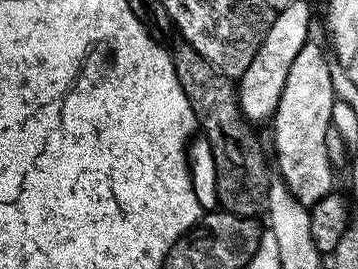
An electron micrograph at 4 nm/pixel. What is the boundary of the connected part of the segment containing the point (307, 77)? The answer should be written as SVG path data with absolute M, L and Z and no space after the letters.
M310 40L299 48L291 69L287 72L287 84L283 88L283 96L279 100L277 110L273 113L271 127L273 126L273 150L277 153L275 170L279 177L287 184L287 188L305 206L313 206L323 196L327 196L334 189L333 174L335 168L327 156L327 132L333 120L333 81L331 80L331 58L316 40Z

